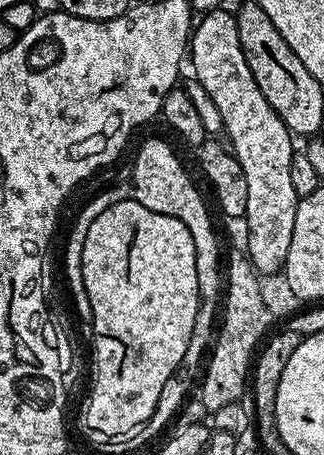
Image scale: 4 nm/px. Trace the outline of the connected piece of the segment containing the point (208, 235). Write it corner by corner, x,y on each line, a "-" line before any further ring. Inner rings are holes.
145,140
137,152
137,161
133,164
132,199
143,206
155,210
159,214
167,214
171,218
179,218
187,230
191,230
191,238
195,242
195,274
199,282
199,298
201,305
197,308
195,330
191,334
191,342
187,346
187,354
183,354
183,362
175,382
163,386
159,393
159,402
155,406
155,414
146,422
149,432
160,437
169,423
181,412
187,397
190,395
189,383
198,379
203,368
203,361
211,348
215,336
215,321
219,316
219,305
223,300
223,248
217,241
217,232
213,229
213,220
209,217
209,208
201,197
199,189
193,185
187,169
181,165
179,157
165,140
-
197,376
197,377
196,377

